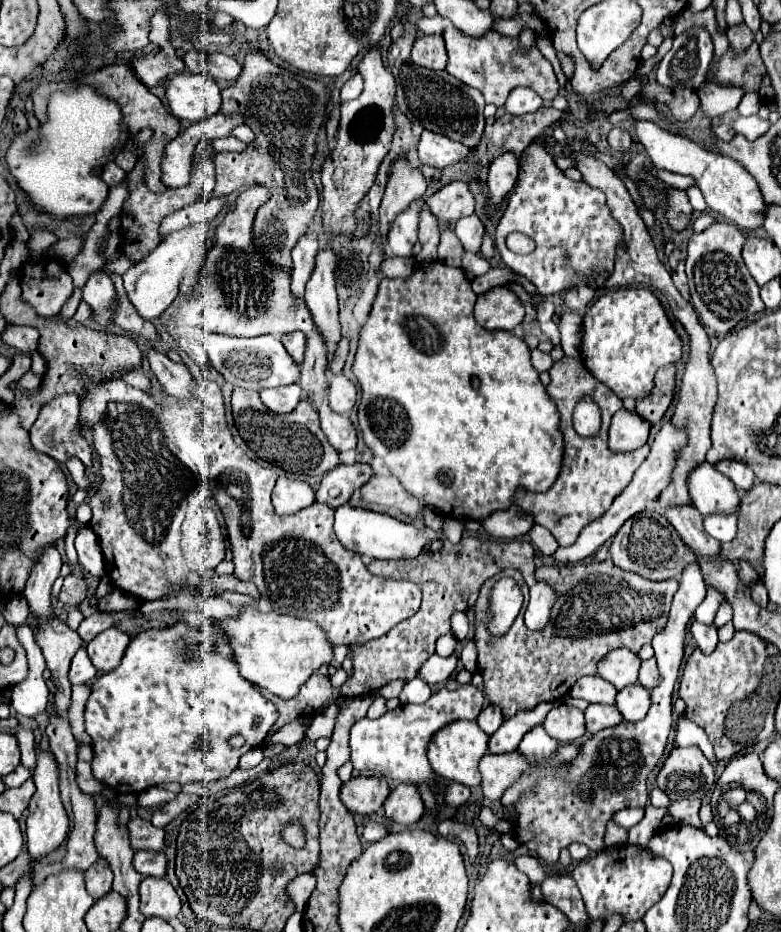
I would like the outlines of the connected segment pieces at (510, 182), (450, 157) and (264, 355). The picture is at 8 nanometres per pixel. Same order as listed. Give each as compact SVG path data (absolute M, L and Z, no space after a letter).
M506 152L504 156L498 156L490 164L490 168L488 168L488 206L486 206L486 216L496 212L496 208L502 204L502 200L514 188L516 178L518 178L518 156L514 152Z
M424 130L418 142L418 160L420 164L428 164L432 168L446 168L450 164L466 158L470 150L460 142L454 142L442 134Z
M190 328L188 332L192 338L196 338L204 346L210 364L232 386L264 390L264 388L294 384L300 378L300 366L288 356L286 348L282 346L282 342L276 336L266 334L266 336L256 336L256 338L236 338L236 336L226 336L226 334L204 332L200 328Z

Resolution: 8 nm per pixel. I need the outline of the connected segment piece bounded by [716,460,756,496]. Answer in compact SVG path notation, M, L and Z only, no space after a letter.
M734 460L734 462L720 462L720 464L716 464L716 468L734 482L734 486L736 486L740 496L744 492L748 492L754 486L754 482L756 482L754 472L746 464L742 464L738 460Z

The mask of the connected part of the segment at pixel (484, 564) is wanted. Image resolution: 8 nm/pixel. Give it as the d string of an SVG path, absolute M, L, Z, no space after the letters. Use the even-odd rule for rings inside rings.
M464 536L458 544L450 544L448 540L444 542L444 548L440 552L434 552L434 556L420 554L416 562L378 562L372 560L368 564L370 574L382 576L382 578L402 578L408 582L416 582L418 588L422 590L422 606L418 614L412 618L396 624L390 632L380 636L378 640L370 640L362 646L352 646L352 674L348 680L334 692L334 686L328 676L322 676L314 672L310 680L300 688L300 692L290 698L282 700L268 690L260 688L266 700L274 702L280 718L276 720L272 734L282 728L284 724L292 722L298 718L298 714L316 714L322 706L326 706L330 700L340 700L340 698L356 698L364 694L372 694L380 690L384 684L392 680L412 680L420 674L422 664L436 652L434 642L438 636L446 634L450 630L450 614L454 610L468 610L474 606L478 592L486 580L490 580L494 574L498 574L504 568L516 568L522 572L526 584L530 588L530 600L527 606L524 621L529 630L544 630L550 622L550 610L556 604L556 592L548 582L536 582L534 548L526 540L510 540L510 542L492 542L492 540L480 540L476 536ZM484 550L484 554L482 554Z

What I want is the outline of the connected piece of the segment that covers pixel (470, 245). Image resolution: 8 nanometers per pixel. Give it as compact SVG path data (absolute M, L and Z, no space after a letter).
M470 214L454 224L454 232L464 244L464 248L478 252L482 244L482 236L484 236L484 220L478 214Z

